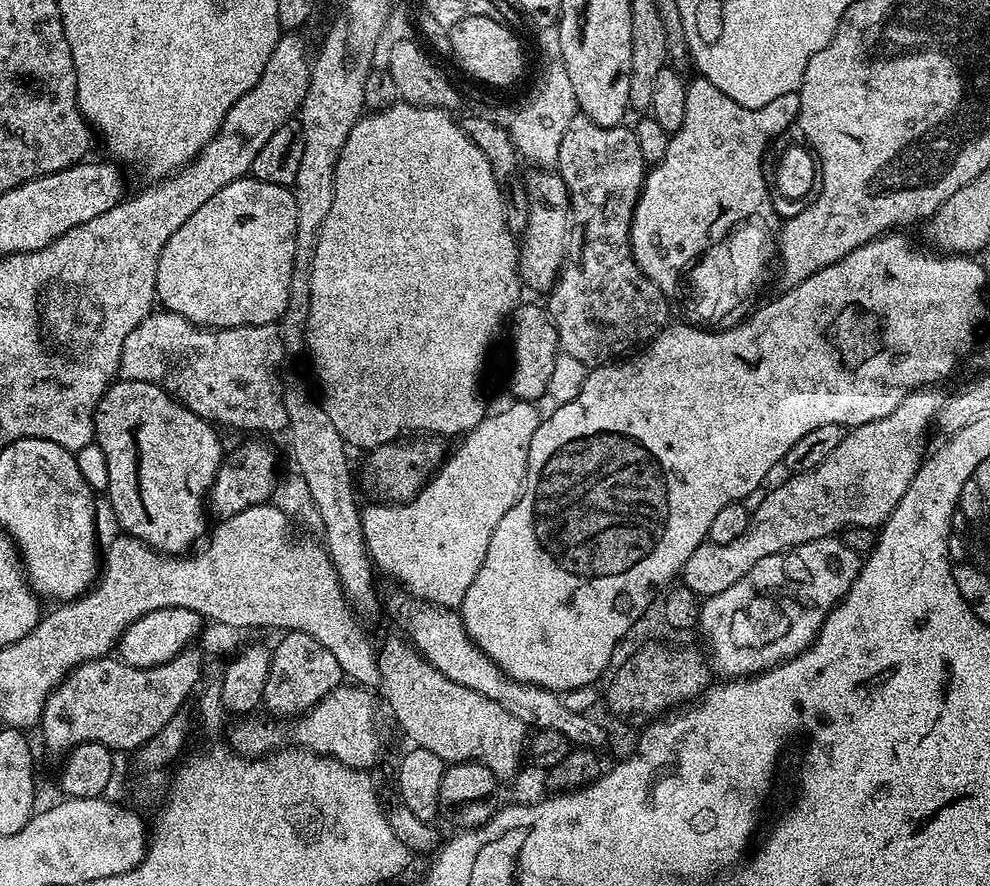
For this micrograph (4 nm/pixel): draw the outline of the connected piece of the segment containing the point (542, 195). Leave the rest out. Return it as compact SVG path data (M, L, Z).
M536 170L526 180L528 186L528 221L518 240L520 278L525 289L547 294L562 275L564 255L570 252L570 205L562 178L552 170Z

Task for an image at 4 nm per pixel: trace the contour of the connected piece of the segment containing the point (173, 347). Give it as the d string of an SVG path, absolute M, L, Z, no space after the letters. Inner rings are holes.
M153 310L130 332L122 346L119 379L150 382L175 396L194 414L213 425L229 424L232 428L261 428L264 432L283 433L288 427L284 380L280 367L286 361L284 337L276 324L245 328L198 328L182 314Z

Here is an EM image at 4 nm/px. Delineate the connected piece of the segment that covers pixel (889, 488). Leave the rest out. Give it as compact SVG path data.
M925 386L918 392L912 392L904 398L894 414L886 414L886 418L878 418L874 422L859 424L856 428L845 431L842 442L838 442L834 454L809 472L797 472L789 475L757 508L751 509L752 517L748 523L746 534L734 538L734 542L713 544L705 542L690 554L682 573L683 587L694 590L694 594L707 598L714 594L722 594L722 590L730 590L734 582L746 578L762 558L770 558L770 554L785 552L791 548L802 546L806 542L821 540L827 536L835 537L843 533L845 528L879 529L890 518L902 496L915 478L925 459L924 439L928 436L928 427L933 427L936 415L944 405L945 397L936 393L937 389Z

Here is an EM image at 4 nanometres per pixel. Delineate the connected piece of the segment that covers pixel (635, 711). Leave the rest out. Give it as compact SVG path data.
M648 644L645 648L638 649L614 672L611 673L612 681L608 684L609 710L624 720L644 720L643 722L663 717L703 697L714 680L705 653L703 656L696 648L671 648L668 644Z

